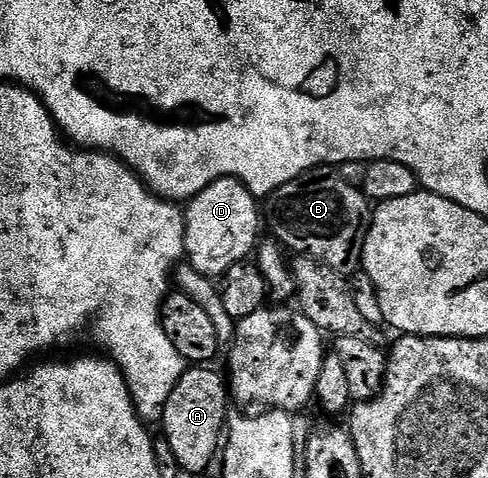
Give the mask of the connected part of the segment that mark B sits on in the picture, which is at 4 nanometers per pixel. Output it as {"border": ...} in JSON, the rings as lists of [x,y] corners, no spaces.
{"border":[[[326,167],[293,178],[271,193],[265,204],[266,227],[267,224],[271,227],[272,234],[280,240],[276,241],[284,249],[292,248],[292,253],[311,257],[342,274],[360,271],[372,215],[372,201],[368,200],[362,187],[350,184],[338,171]]]}

